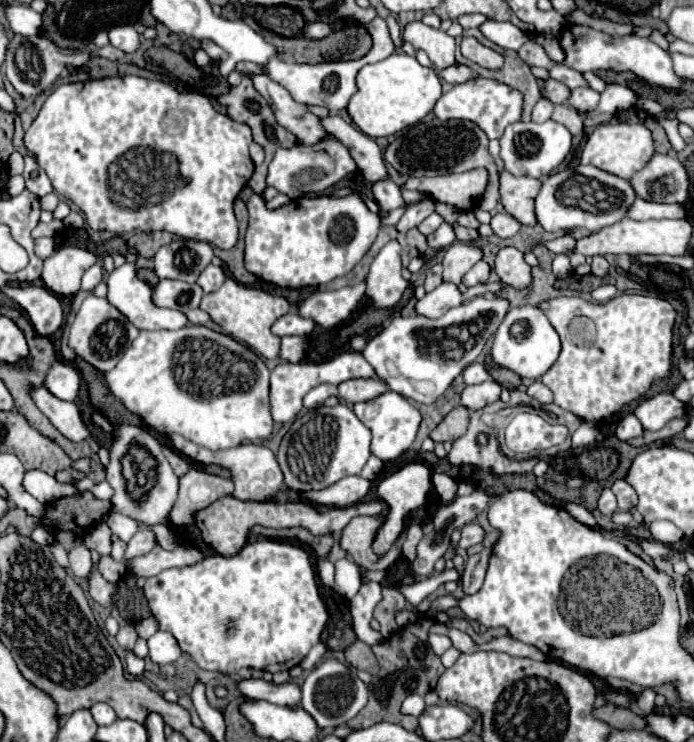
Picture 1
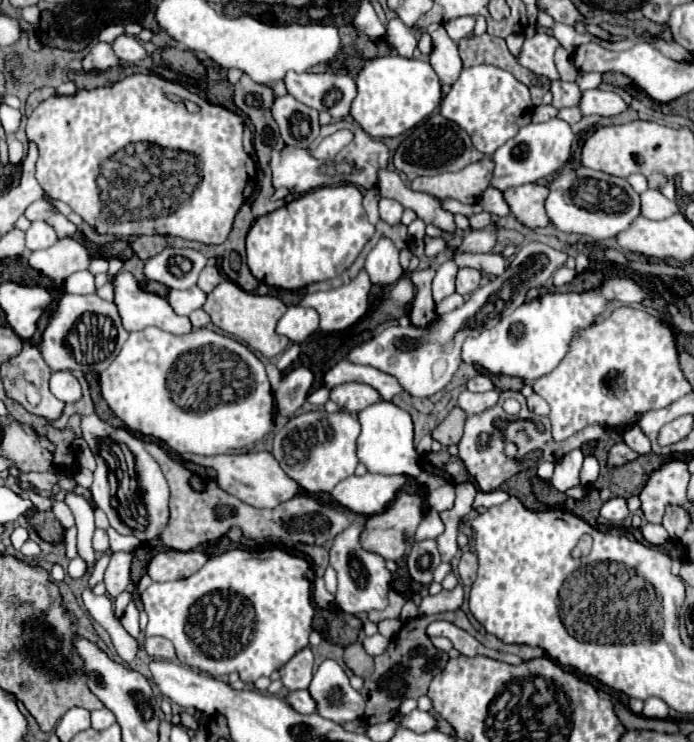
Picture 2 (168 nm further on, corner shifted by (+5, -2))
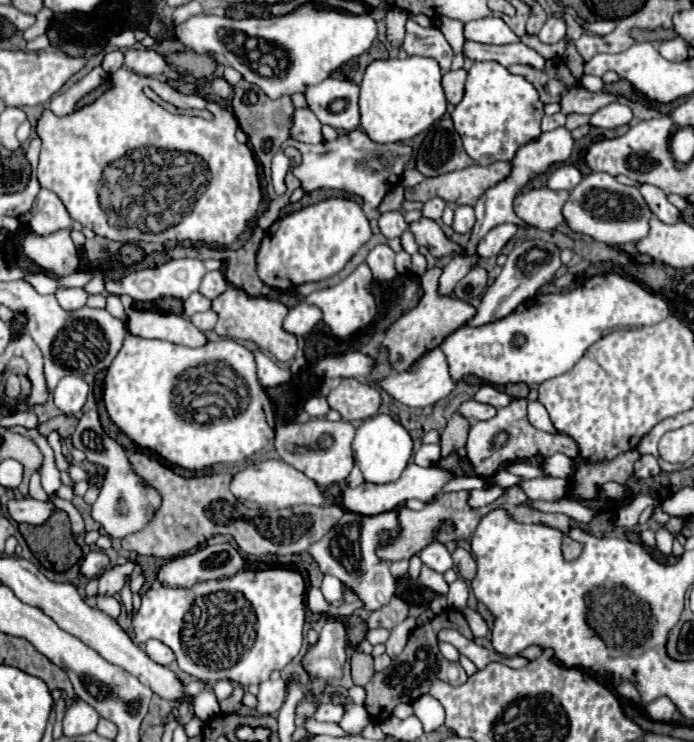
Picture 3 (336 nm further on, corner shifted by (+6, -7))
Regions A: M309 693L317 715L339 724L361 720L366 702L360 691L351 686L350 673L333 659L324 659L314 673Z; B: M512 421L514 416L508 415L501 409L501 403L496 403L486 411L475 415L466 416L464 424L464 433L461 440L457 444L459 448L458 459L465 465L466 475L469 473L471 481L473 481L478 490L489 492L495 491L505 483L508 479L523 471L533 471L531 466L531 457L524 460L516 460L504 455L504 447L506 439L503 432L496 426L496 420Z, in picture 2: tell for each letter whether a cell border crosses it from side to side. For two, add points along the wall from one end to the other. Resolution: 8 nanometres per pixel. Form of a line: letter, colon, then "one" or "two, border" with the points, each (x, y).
A: one
B: one

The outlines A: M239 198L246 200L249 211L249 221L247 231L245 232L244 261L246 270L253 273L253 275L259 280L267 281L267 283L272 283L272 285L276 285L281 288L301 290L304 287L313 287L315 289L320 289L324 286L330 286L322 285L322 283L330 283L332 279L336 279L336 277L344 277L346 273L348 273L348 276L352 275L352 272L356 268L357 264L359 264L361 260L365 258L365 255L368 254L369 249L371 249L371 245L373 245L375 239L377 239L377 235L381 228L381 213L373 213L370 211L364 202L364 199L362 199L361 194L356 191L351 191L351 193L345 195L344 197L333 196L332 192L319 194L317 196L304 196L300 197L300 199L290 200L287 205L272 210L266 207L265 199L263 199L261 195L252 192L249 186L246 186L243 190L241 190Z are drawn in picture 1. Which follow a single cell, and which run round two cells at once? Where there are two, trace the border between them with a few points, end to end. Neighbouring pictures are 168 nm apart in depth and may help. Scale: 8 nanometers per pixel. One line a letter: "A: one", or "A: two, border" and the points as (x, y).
A: one

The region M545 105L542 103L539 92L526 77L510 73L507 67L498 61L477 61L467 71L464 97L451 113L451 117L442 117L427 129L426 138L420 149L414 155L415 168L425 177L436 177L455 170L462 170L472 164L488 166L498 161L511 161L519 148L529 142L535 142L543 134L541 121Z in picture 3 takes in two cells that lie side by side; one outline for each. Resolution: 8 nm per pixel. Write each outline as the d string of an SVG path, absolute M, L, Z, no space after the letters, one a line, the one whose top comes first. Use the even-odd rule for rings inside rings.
M495 60L477 61L467 71L464 97L455 106L451 119L470 159L488 166L513 160L519 148L540 138L544 107L539 92L526 77L510 73Z
M442 117L426 132L413 162L425 177L440 176L475 164L468 156L451 117Z

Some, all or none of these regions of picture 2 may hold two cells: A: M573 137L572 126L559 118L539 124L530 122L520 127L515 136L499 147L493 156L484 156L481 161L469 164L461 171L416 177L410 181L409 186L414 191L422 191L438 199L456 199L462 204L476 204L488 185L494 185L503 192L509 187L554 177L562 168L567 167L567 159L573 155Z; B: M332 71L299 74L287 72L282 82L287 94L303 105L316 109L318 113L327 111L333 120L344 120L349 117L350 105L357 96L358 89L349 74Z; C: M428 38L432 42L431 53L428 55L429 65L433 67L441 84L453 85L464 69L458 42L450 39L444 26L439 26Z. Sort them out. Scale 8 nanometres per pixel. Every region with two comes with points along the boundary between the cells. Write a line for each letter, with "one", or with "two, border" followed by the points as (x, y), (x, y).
A: two, border (492, 156), (493, 171), (489, 181), (490, 184)
B: one
C: one

